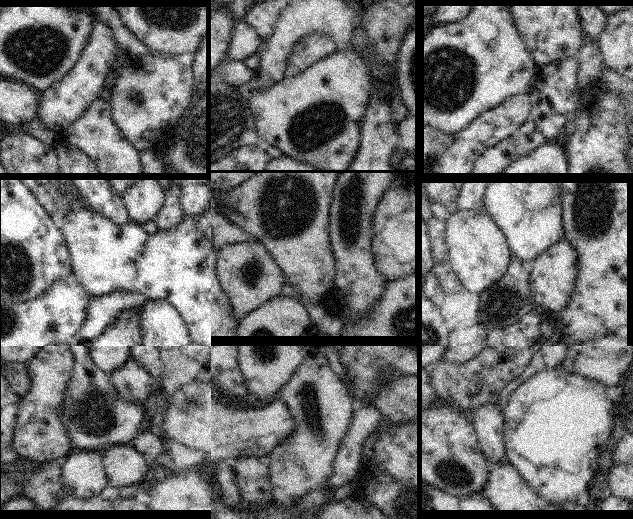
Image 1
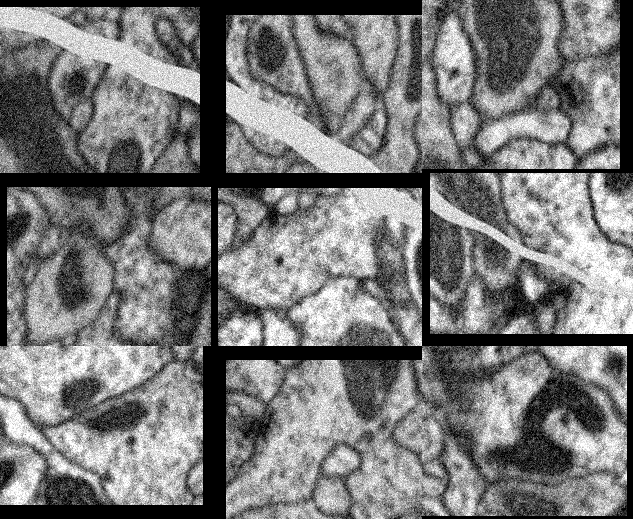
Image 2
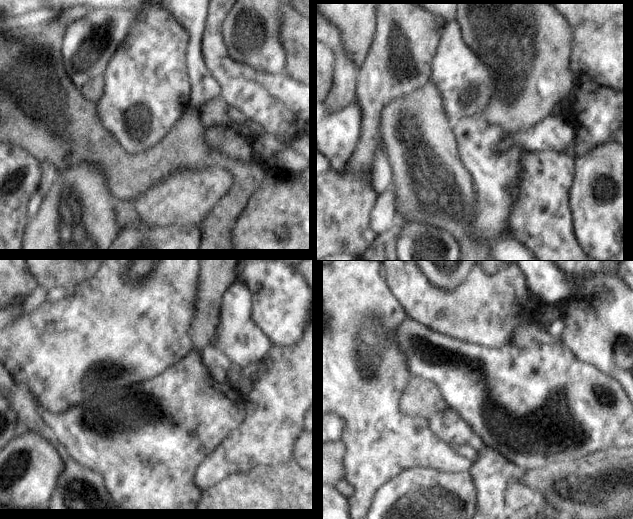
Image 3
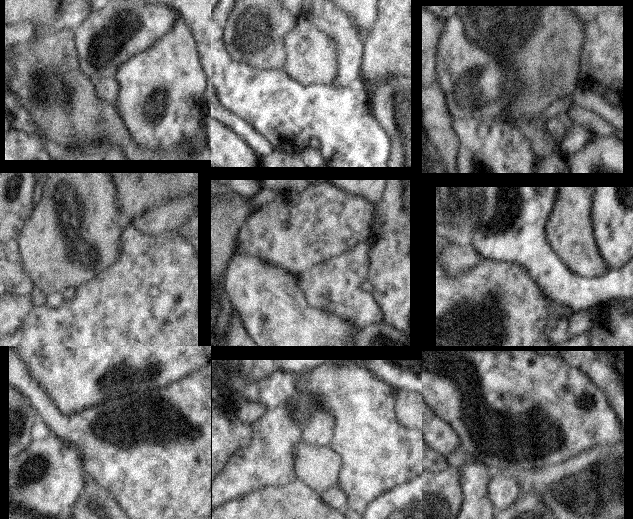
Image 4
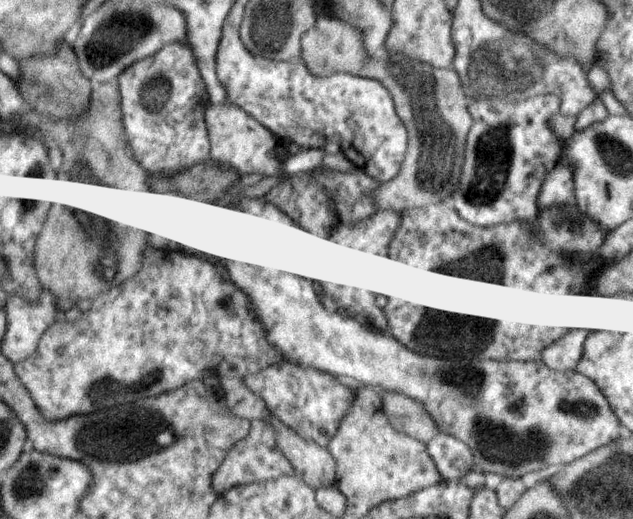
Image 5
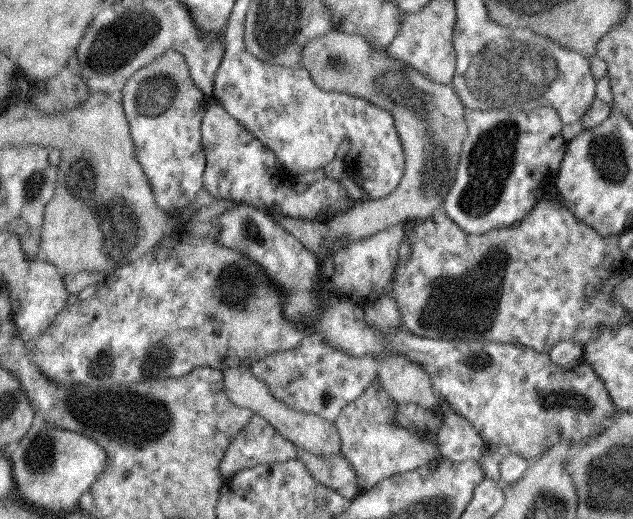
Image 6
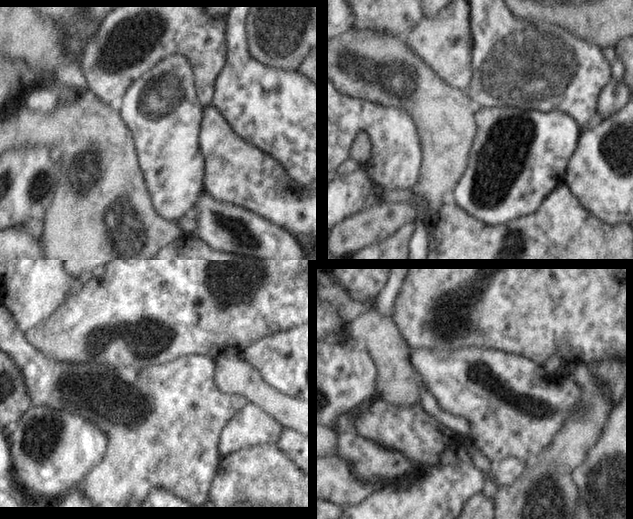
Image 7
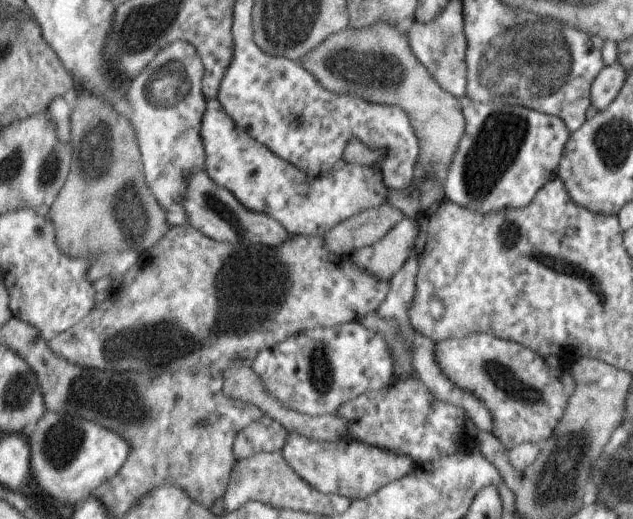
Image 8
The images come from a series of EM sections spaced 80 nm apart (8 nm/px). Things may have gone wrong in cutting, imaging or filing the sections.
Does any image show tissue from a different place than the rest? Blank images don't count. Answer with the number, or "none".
1

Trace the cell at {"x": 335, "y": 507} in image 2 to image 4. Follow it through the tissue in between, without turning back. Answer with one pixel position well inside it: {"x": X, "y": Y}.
{"x": 321, "y": 468}

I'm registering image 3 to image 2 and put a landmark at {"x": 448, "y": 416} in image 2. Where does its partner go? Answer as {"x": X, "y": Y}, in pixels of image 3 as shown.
{"x": 470, "y": 400}

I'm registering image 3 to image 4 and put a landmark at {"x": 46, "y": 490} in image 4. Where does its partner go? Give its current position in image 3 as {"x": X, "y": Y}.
{"x": 32, "y": 480}

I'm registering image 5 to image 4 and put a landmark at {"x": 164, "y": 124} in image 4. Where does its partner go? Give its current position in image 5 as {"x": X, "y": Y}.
{"x": 163, "y": 125}

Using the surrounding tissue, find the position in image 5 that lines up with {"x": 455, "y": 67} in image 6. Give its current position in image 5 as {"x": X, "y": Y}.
{"x": 458, "y": 54}

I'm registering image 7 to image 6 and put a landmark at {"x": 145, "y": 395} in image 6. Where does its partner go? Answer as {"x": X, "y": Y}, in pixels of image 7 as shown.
{"x": 136, "y": 382}

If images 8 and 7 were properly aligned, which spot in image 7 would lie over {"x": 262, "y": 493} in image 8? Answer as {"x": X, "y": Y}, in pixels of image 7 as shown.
{"x": 253, "y": 480}

